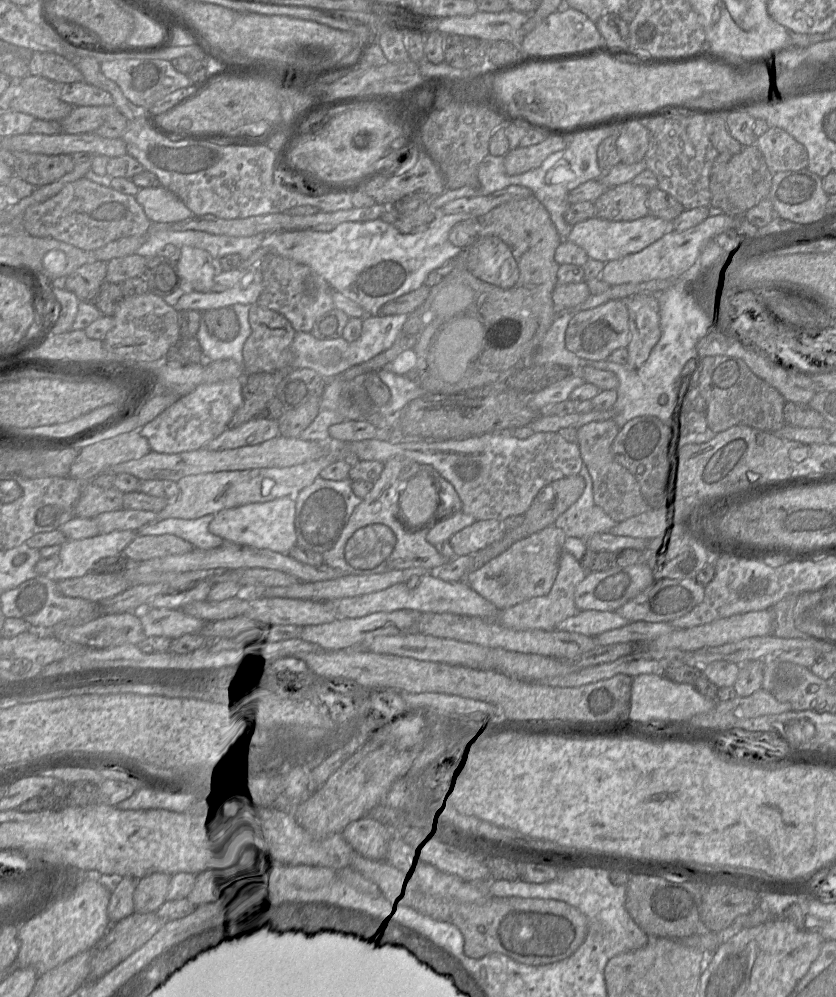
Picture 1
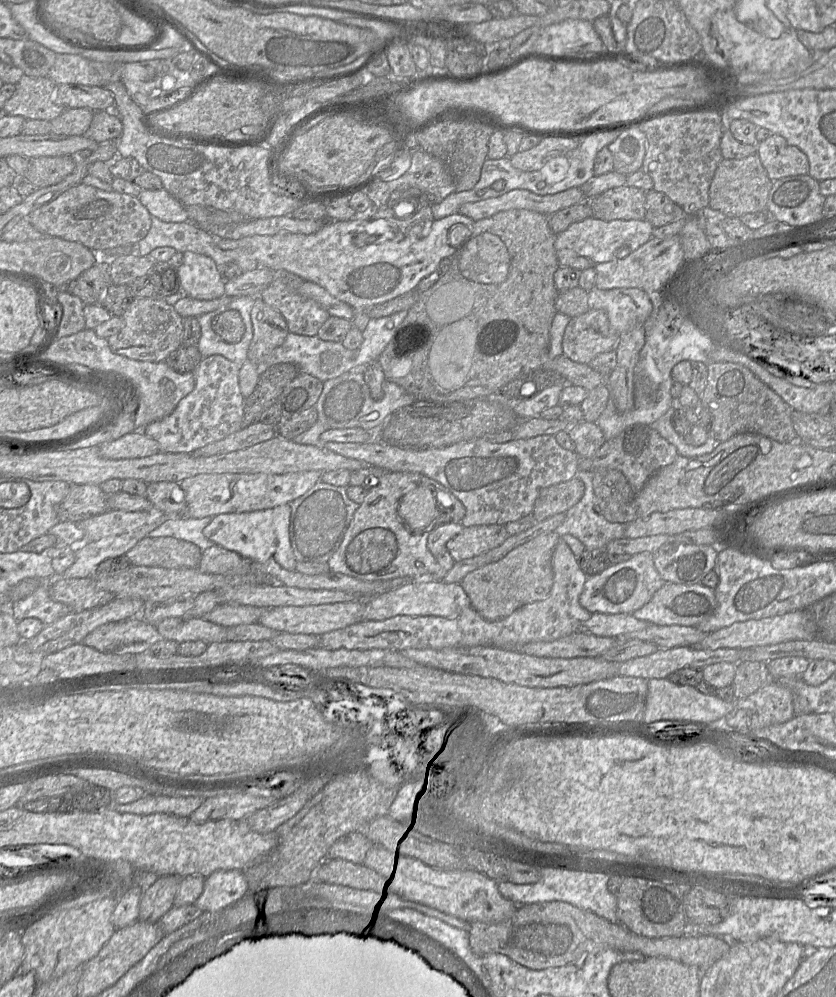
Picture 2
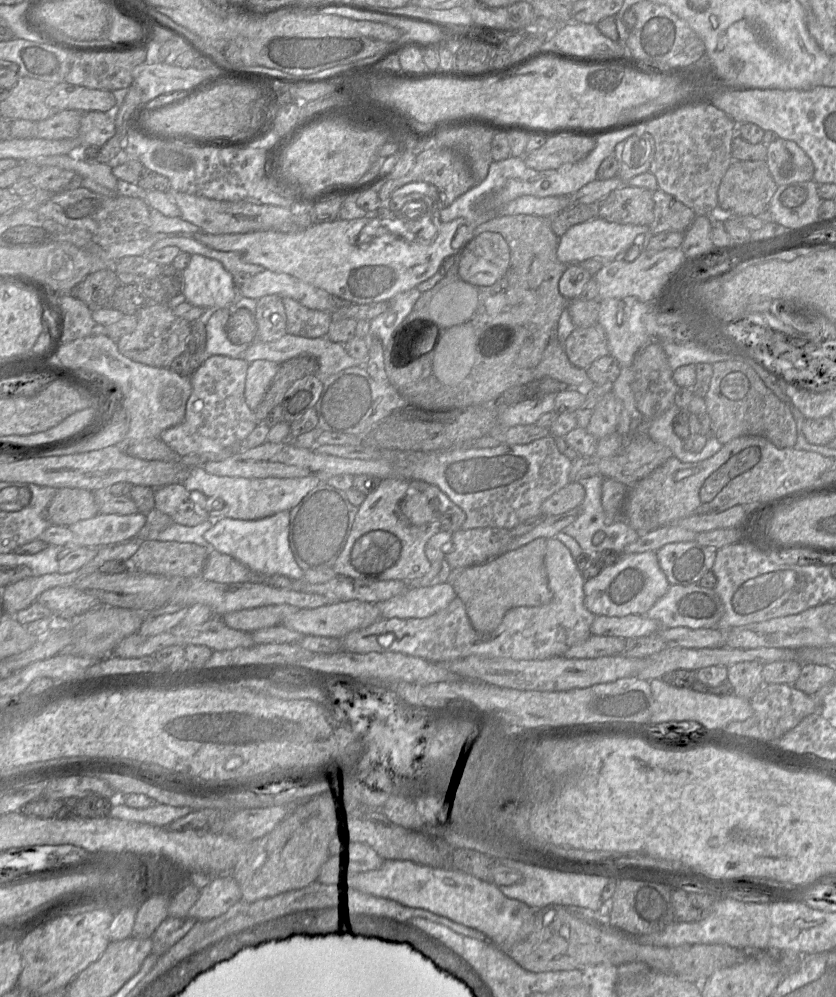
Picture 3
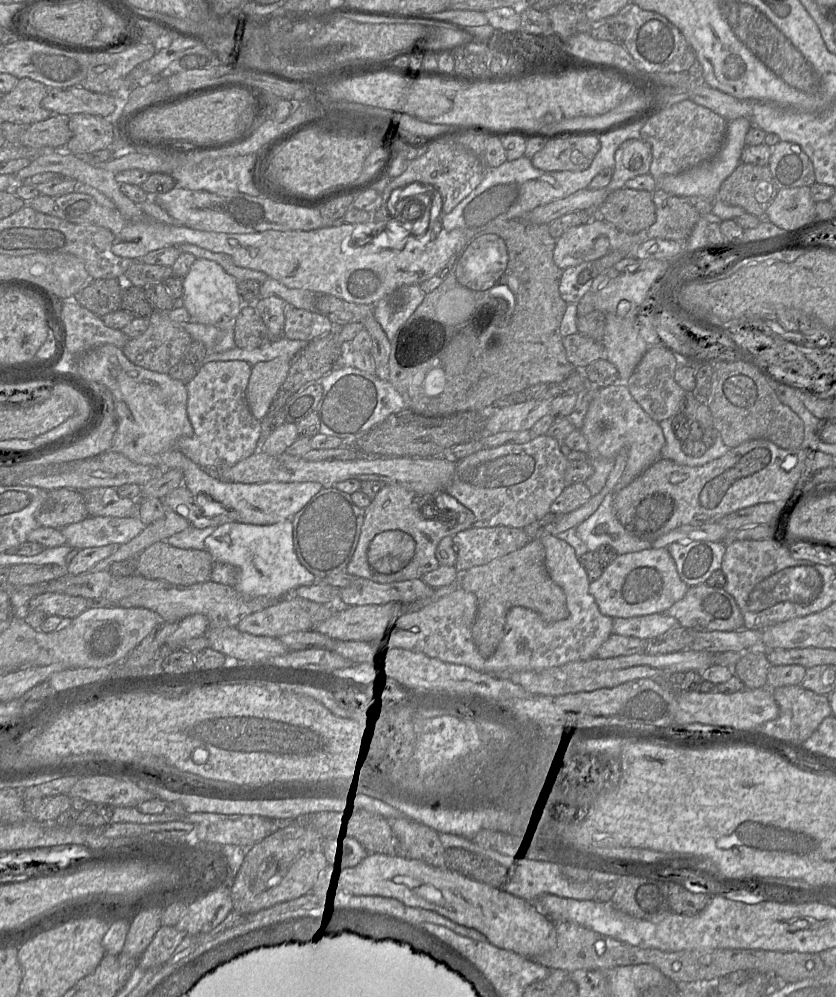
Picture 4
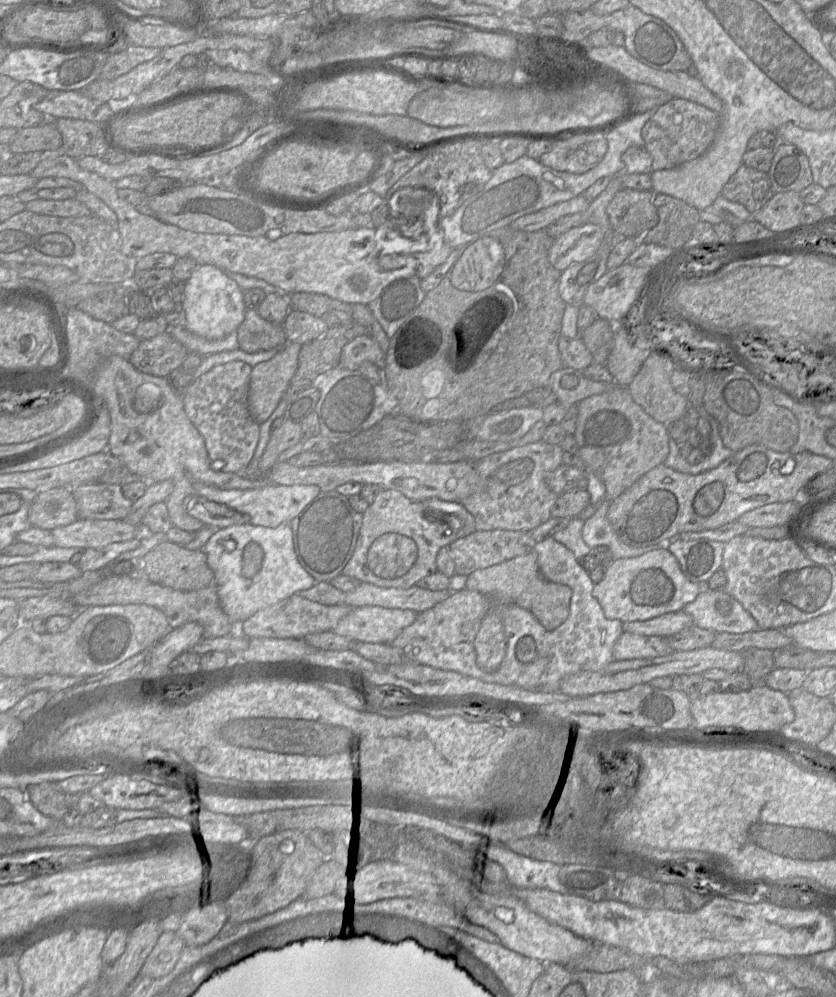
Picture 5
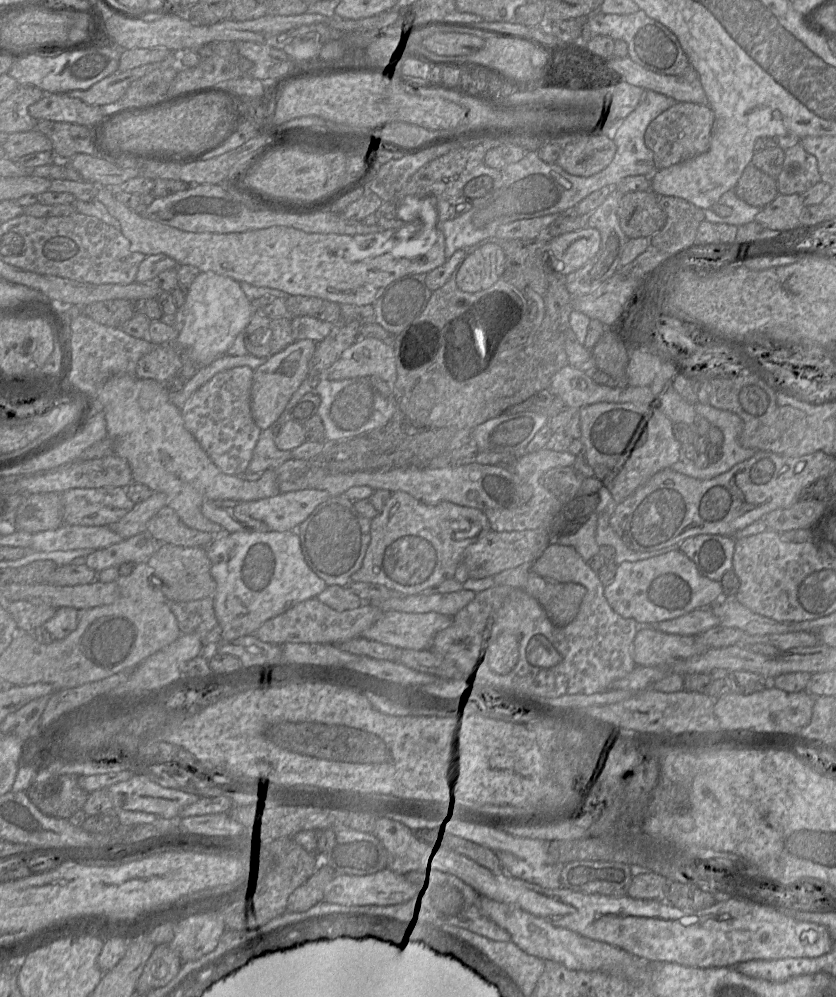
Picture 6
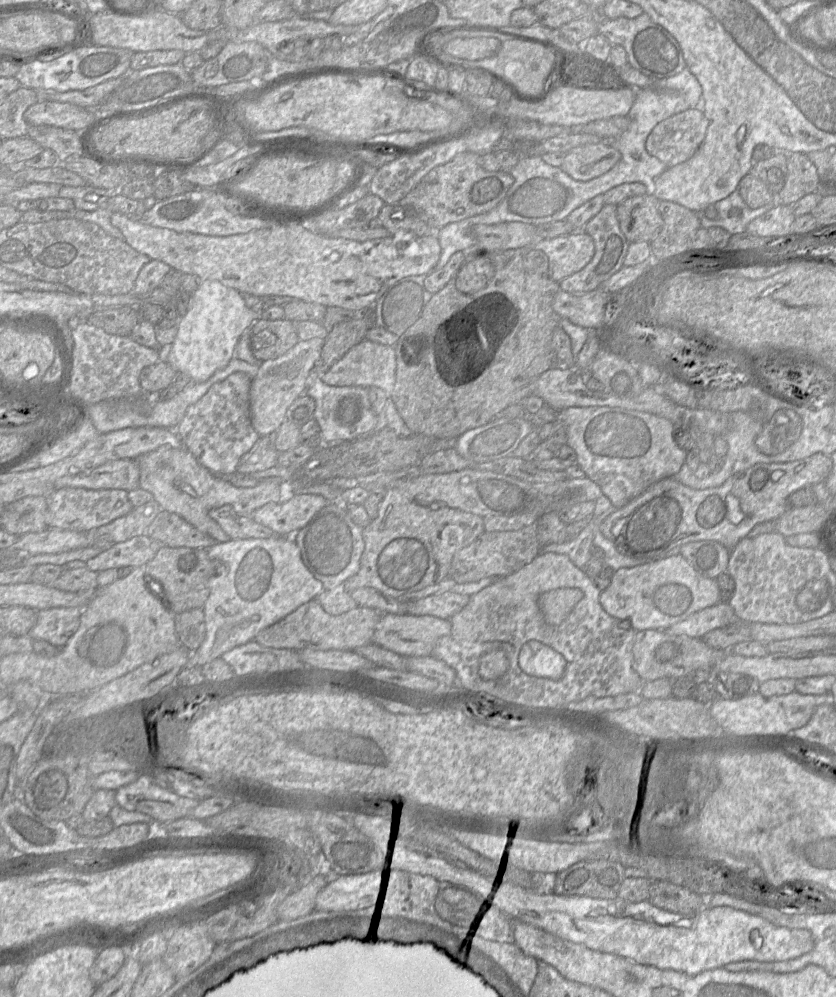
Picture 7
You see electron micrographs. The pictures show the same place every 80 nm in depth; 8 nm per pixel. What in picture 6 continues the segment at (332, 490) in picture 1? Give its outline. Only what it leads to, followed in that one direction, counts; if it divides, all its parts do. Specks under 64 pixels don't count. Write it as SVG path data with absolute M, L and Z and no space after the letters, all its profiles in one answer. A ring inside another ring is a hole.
M329 495L305 521L296 527L306 564L326 585L346 587L350 576L359 569L361 555L364 553L369 542L369 521L355 511L353 501L344 495Z

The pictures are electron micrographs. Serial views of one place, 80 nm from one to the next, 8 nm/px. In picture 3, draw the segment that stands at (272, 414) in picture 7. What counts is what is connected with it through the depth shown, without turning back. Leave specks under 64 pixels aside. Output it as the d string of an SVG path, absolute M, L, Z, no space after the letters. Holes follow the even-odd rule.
M256 360L249 364L245 380L244 397L251 411L254 412L263 400L278 371L279 365L266 360Z

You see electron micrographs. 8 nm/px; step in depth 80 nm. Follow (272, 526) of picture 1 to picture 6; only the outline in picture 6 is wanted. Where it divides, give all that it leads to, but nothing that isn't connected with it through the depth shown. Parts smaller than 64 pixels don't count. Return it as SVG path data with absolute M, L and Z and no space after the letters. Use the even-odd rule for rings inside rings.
M297 529L233 532L214 536L206 547L216 582L214 611L221 626L221 642L253 634L265 621L294 605L315 598L327 586L306 564Z

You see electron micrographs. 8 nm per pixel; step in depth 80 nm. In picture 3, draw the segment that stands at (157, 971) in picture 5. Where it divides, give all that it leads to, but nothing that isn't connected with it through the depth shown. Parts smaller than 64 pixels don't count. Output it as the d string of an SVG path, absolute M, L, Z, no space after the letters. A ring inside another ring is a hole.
M168 916L165 918L151 936L151 953L156 956L164 954L191 929L195 921L189 917L173 918Z

